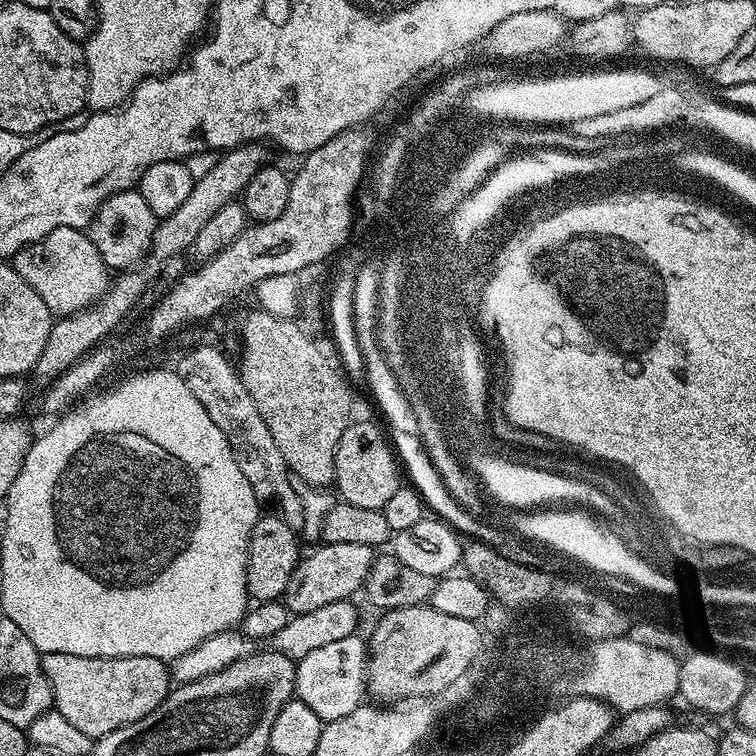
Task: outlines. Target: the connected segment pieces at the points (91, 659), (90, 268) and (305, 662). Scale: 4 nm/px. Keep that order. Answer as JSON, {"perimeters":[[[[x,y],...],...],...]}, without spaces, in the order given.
{"perimeters":[[[[45,652],[41,655],[40,665],[46,674],[46,678],[50,682],[50,690],[52,691],[52,703],[55,711],[62,714],[62,718],[68,719],[77,730],[82,730],[82,734],[93,738],[99,738],[110,734],[114,730],[118,730],[122,726],[126,726],[130,722],[138,722],[138,718],[146,718],[146,714],[150,714],[156,707],[161,704],[169,694],[173,687],[174,681],[170,675],[170,668],[167,663],[158,658],[150,658],[149,656],[79,656],[78,654],[58,654],[57,652]]],[[[59,228],[26,246],[14,257],[14,267],[34,290],[38,290],[38,298],[46,302],[56,318],[89,308],[103,298],[110,285],[110,270],[102,262],[102,254],[98,254],[87,231],[78,228]]],[[[359,635],[330,642],[319,650],[310,650],[296,666],[295,699],[306,702],[322,722],[346,718],[365,703],[368,683],[368,645]]]]}

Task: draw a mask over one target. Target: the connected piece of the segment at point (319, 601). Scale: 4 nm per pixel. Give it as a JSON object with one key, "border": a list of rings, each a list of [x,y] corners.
{"border":[[[338,542],[337,544],[321,543],[316,547],[320,548],[314,549],[309,556],[307,553],[298,561],[294,574],[290,574],[290,582],[286,582],[282,602],[288,607],[289,613],[301,616],[307,614],[309,610],[318,610],[318,606],[355,597],[355,592],[359,593],[363,589],[366,578],[370,574],[370,566],[374,559],[374,549],[370,546],[354,546],[350,542]]]}

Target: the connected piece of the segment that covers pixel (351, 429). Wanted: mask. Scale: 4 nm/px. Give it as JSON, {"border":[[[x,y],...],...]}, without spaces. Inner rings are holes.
{"border":[[[357,419],[349,423],[348,428],[338,438],[336,451],[335,491],[340,491],[339,499],[350,506],[366,506],[366,510],[383,510],[386,502],[394,495],[394,490],[402,487],[402,469],[400,461],[385,429],[371,424],[368,420]],[[357,423],[357,424],[356,424]],[[337,488],[337,489],[336,489]]]}

